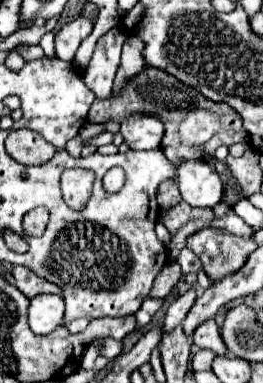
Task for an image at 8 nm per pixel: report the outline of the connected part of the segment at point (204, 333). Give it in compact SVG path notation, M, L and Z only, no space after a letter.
M206 321L202 323L196 331L194 331L194 347L198 349L209 349L214 351L216 355L226 355L226 345L222 341L220 329L214 321Z

